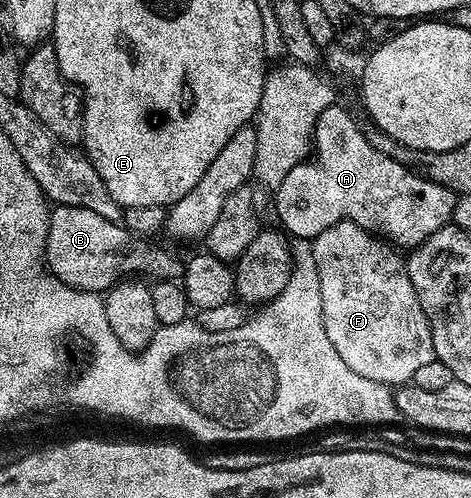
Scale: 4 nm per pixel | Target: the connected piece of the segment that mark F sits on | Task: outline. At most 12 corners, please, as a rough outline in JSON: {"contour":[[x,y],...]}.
{"contour":[[350,220],[312,241],[325,333],[389,387],[434,359],[389,242]]}

